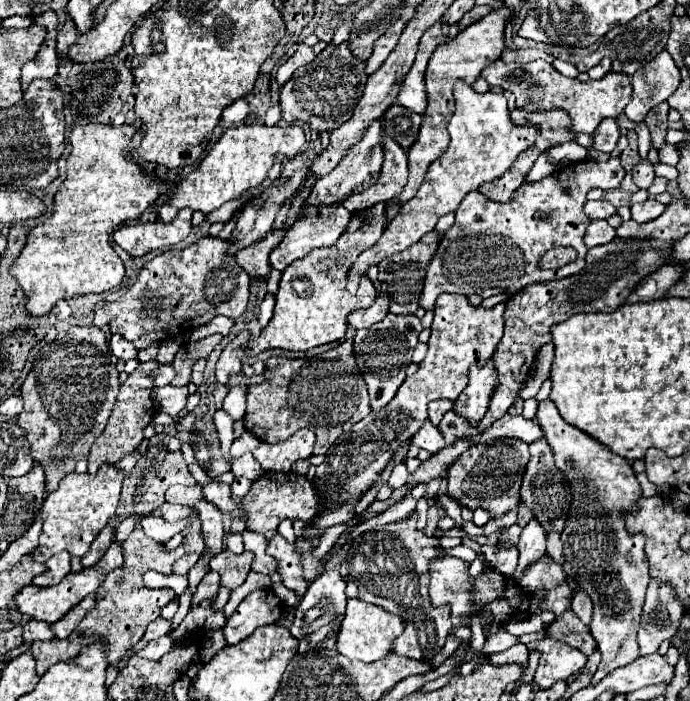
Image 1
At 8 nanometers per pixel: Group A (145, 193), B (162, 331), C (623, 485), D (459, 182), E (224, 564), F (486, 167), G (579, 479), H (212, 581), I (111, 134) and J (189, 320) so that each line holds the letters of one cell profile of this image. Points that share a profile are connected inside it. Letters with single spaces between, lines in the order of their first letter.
A I
B J
C G
D F
E
H

